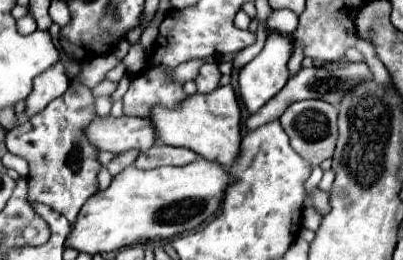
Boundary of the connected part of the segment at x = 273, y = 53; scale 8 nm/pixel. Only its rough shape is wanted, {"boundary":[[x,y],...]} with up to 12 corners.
{"boundary":[[268,34],[240,70],[240,98],[258,112],[288,82],[292,42]]}

